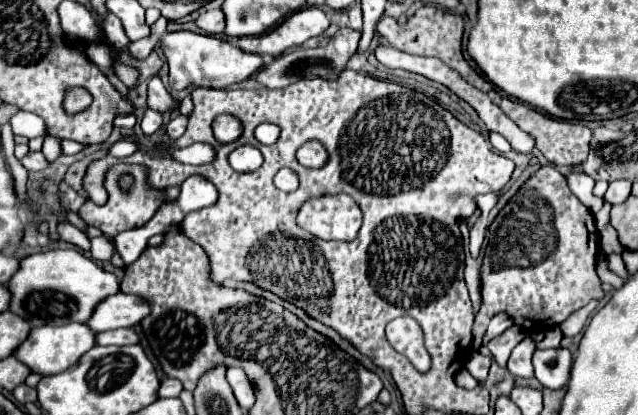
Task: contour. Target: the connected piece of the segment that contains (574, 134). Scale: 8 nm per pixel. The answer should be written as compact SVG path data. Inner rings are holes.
M503 97L501 103L499 103L503 109L517 109L515 111L515 117L517 117L517 125L535 135L537 139L537 149L543 153L543 157L553 163L553 165L559 165L559 167L577 167L581 165L581 161L587 159L589 155L589 143L591 143L591 129L581 125L581 123L573 123L573 121L563 121L563 119L555 119L555 117L549 117L549 115L543 115L539 113L537 109L521 103L521 101L511 101L509 97Z

